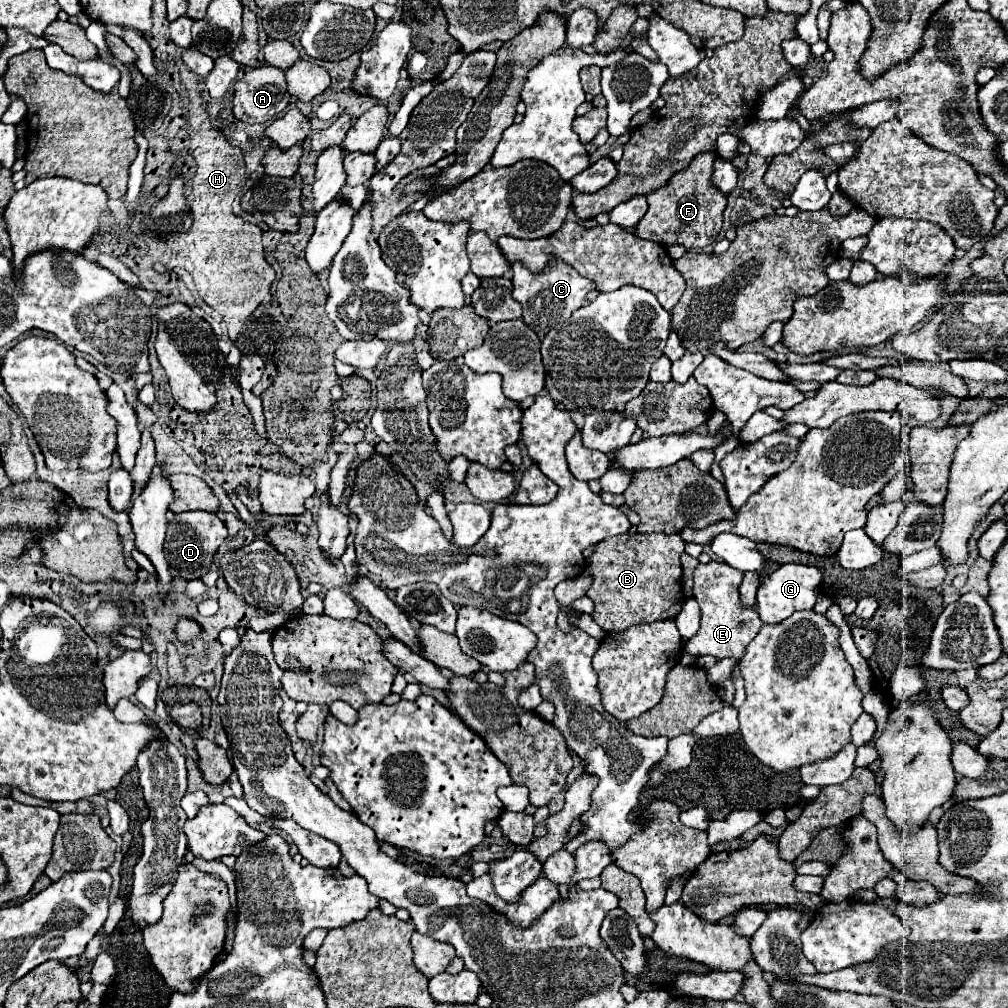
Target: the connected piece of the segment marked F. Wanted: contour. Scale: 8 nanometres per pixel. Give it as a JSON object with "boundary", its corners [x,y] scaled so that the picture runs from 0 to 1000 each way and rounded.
{"boundary":[[[692,154],[687,160],[687,166],[671,172],[669,178],[665,178],[663,184],[657,186],[657,189],[643,191],[641,197],[645,205],[635,217],[635,221],[629,225],[629,233],[649,239],[657,245],[677,243],[681,247],[696,247],[710,239],[716,227],[716,211],[720,207],[720,197],[704,182],[708,160],[710,154]]]}

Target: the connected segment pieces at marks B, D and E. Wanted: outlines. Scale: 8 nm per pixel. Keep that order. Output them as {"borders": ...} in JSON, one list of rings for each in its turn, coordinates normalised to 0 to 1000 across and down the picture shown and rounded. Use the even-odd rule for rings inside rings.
{"borders":[[[[619,529],[593,539],[583,555],[587,582],[581,590],[589,598],[587,614],[603,628],[619,626],[635,618],[669,614],[681,596],[675,563],[679,541],[673,529]]],[[[208,507],[179,509],[167,519],[167,529],[165,529],[165,539],[163,539],[167,561],[185,576],[196,574],[202,568],[206,568],[210,561],[210,553],[216,547],[216,543],[222,539],[224,533],[226,533],[224,521],[216,515],[214,509],[208,509]]],[[[704,557],[700,561],[692,561],[688,564],[688,594],[692,596],[696,604],[696,622],[690,632],[687,632],[679,644],[688,650],[706,650],[710,654],[726,652],[734,654],[738,650],[740,640],[748,634],[748,630],[754,626],[756,616],[750,610],[750,604],[740,604],[734,598],[732,582],[736,578],[736,566],[730,566],[728,563],[722,563],[722,559],[710,559]]]]}

